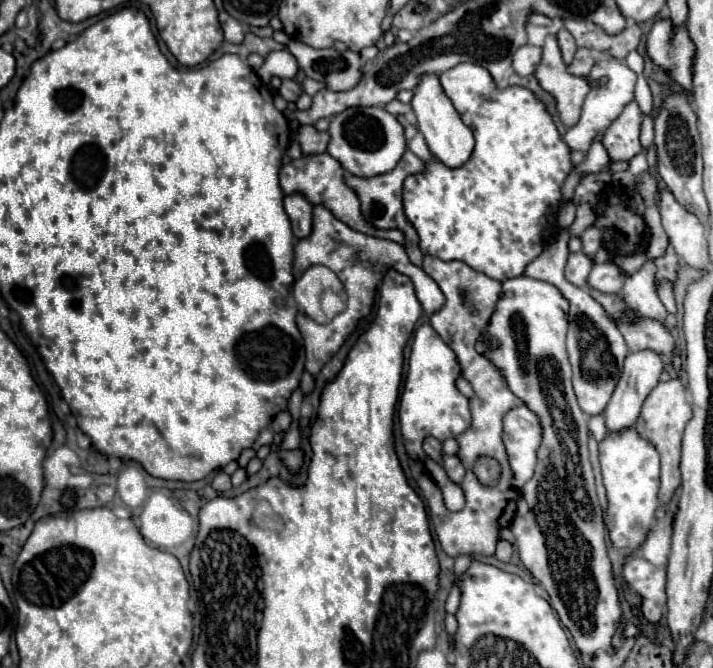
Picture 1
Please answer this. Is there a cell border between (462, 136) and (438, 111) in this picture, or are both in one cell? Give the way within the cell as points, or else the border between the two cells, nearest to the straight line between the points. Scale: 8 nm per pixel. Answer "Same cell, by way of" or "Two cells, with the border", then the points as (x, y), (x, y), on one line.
Same cell, by way of (452, 122)

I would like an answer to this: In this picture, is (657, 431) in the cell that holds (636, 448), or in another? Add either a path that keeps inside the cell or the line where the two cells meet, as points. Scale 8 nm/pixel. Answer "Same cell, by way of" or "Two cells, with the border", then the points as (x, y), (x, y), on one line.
Two cells, with the border (635, 428), (637, 434), (642, 439), (646, 439), (650, 445), (653, 445), (660, 454), (661, 485), (658, 495), (659, 509)

